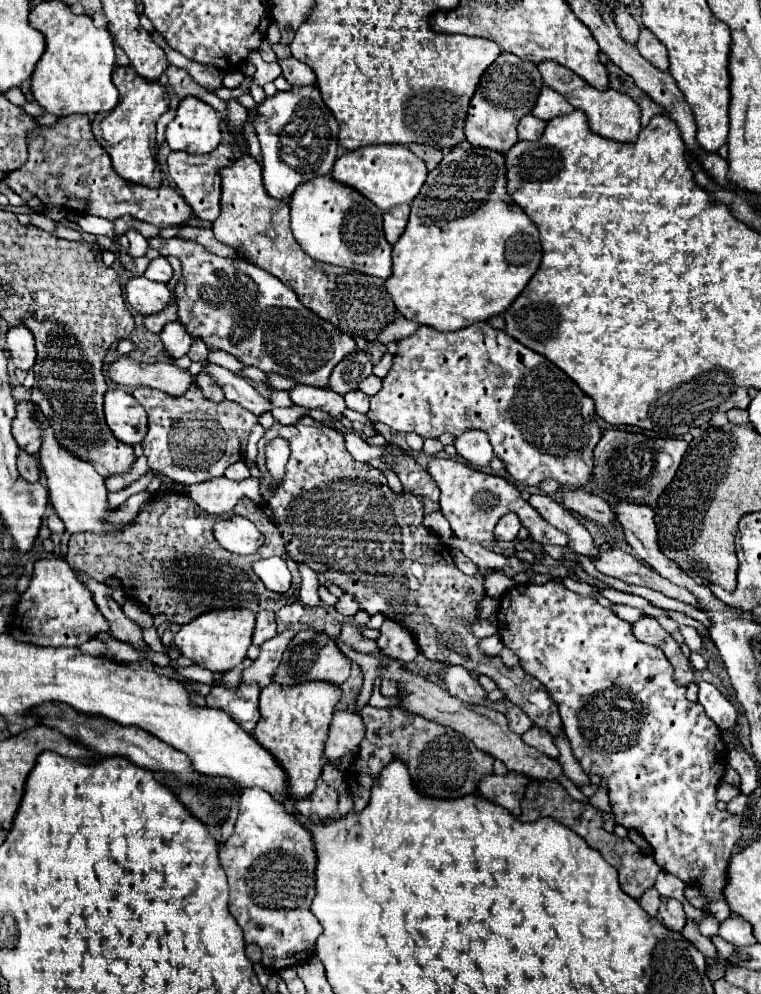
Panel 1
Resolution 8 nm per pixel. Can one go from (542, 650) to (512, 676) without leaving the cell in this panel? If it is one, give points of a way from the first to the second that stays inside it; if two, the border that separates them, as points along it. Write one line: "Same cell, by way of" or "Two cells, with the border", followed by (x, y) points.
Two cells, with the border (518, 663), (528, 675), (532, 675), (532, 677), (535, 677), (544, 685), (548, 695), (558, 706), (563, 732)

